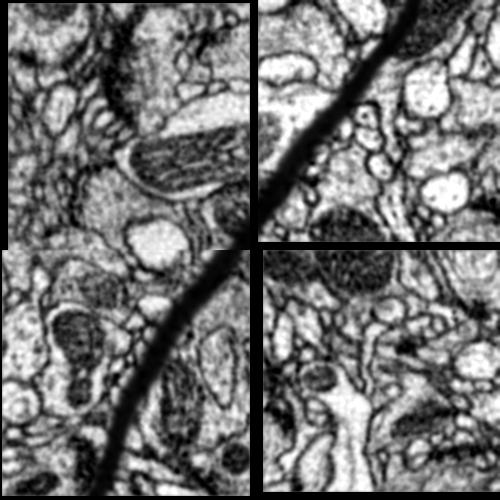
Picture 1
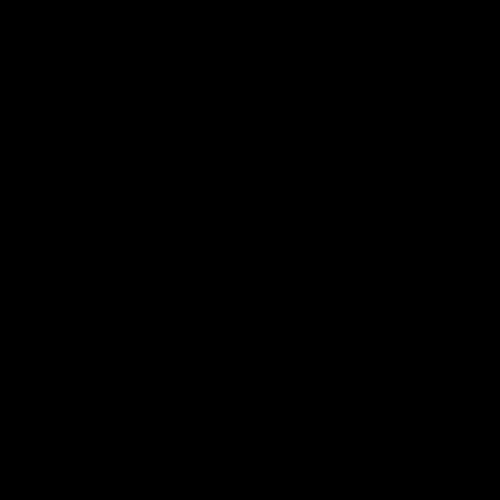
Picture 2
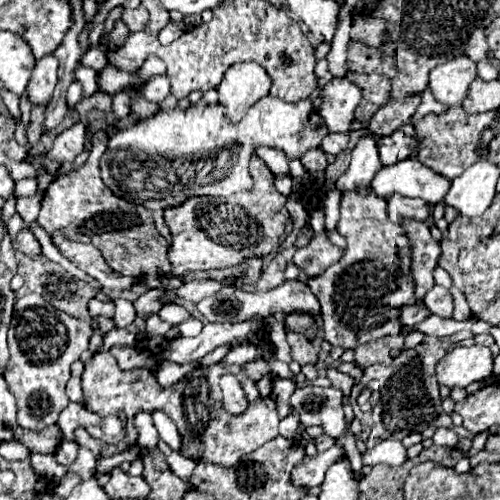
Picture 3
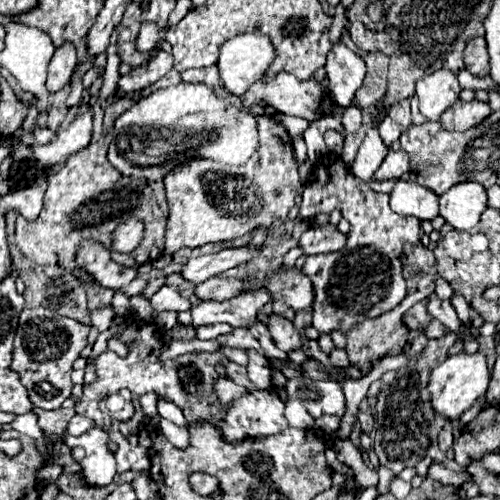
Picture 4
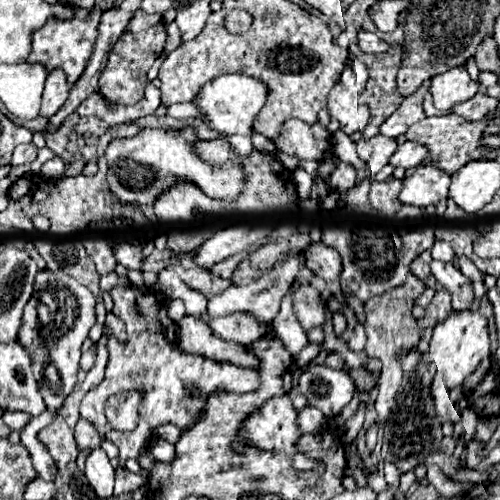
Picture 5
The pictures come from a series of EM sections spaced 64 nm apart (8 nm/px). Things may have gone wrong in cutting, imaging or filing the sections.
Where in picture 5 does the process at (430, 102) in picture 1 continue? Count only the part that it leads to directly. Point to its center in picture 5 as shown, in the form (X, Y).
(457, 88)

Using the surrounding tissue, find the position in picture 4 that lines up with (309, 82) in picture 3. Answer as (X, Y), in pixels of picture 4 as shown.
(321, 52)

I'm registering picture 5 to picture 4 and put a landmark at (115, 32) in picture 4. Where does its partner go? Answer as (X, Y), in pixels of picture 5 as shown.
(104, 70)

